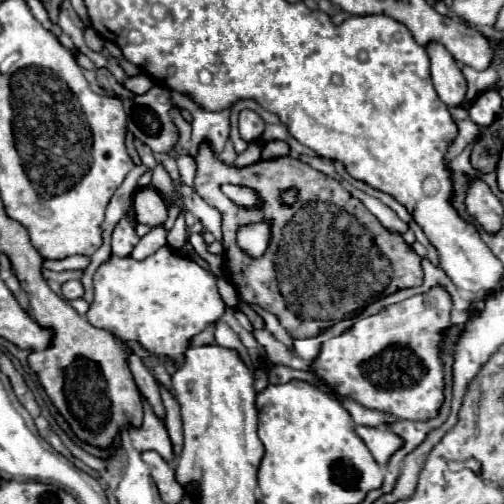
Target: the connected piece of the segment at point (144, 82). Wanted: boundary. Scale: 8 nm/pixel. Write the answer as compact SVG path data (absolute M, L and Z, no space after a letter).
M147 74L130 77L123 83L127 89L135 92L135 94L145 94L153 84L155 84L155 82L153 82Z

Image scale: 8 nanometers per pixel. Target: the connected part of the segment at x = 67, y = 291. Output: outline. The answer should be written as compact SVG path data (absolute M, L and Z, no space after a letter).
M69 280L69 282L61 284L61 294L63 294L63 298L67 298L67 300L81 298L81 296L83 296L83 286L81 286L79 280Z

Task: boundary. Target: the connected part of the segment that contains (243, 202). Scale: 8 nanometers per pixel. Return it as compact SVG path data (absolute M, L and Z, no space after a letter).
M223 184L221 190L227 198L231 198L231 200L233 200L237 206L241 206L241 208L251 210L251 208L259 208L259 206L263 206L263 200L259 198L259 194L257 194L253 188L249 188L249 186Z

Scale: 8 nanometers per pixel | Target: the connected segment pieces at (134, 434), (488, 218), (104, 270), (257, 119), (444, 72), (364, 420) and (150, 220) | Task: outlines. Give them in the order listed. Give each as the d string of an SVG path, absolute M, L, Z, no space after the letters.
M143 402L143 406L145 406L145 418L141 428L129 428L133 448L139 452L155 450L163 458L167 458L167 462L173 462L175 456L171 452L171 440L169 440L165 424L159 422L155 414L151 414L151 406L147 406L147 402Z
M481 180L471 182L469 192L467 192L467 210L487 232L497 232L501 228L503 206L491 194L485 182Z
M161 246L155 254L147 256L145 260L111 254L111 258L97 268L93 276L93 288L95 288L95 298L87 312L87 320L93 326L105 328L121 340L127 342L135 340L151 354L167 356L175 364L175 368L183 364L185 350L189 348L191 338L203 332L207 326L215 324L225 312L225 302L217 290L215 274L203 270L197 262L179 256L177 250L173 250L171 246Z
M241 110L239 114L239 132L241 132L241 138L251 142L255 138L259 138L263 134L263 126L265 122L261 120L261 116L253 110Z
M429 42L425 50L431 58L431 76L433 76L433 86L439 98L447 106L459 106L465 100L467 82L455 58L439 42Z
M341 400L341 404L349 410L351 418L359 424L359 426L385 426L389 422L395 422L393 416L387 416L387 414L381 414L377 410L369 410L369 408L363 408L359 406L357 402L353 400Z
M143 187L133 196L133 210L135 210L135 218L139 214L149 214L149 216L139 216L137 220L149 226L158 226L165 222L168 217L168 207L165 206L165 201L157 190L153 187Z

